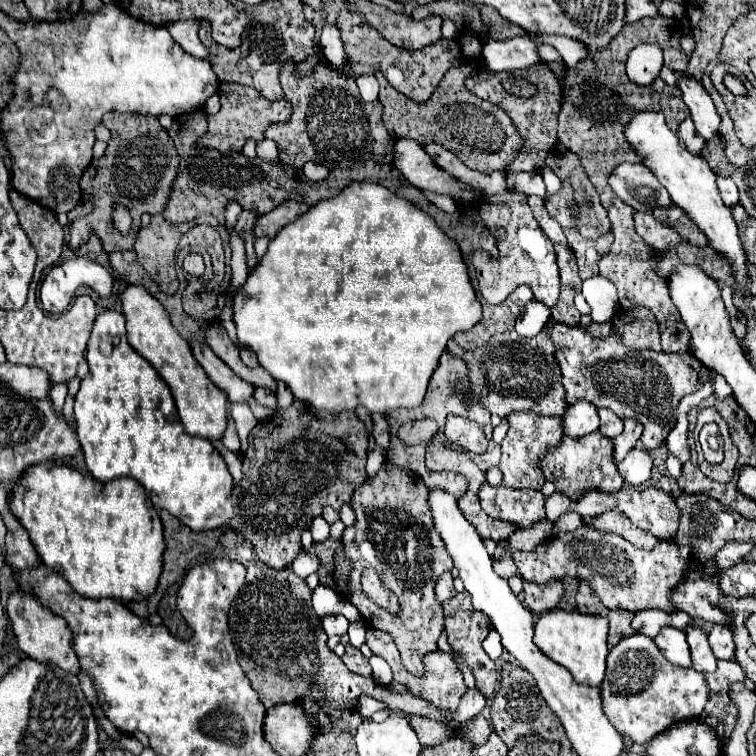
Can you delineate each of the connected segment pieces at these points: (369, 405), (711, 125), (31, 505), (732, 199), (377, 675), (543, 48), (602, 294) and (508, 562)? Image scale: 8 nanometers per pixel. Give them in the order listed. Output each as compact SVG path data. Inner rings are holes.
M364 181L364 183L352 183L348 189L344 189L344 193L338 193L338 195L332 197L332 199L322 199L322 201L318 201L314 207L310 207L306 213L302 213L292 225L286 225L286 227L270 241L268 251L264 253L264 257L260 259L260 263L248 273L246 283L244 283L242 287L238 287L238 289L232 293L232 311L234 311L232 321L234 321L234 325L236 325L238 345L252 349L252 351L256 353L256 359L258 359L260 367L264 367L274 379L284 381L284 383L290 387L294 399L304 401L304 403L312 405L312 407L318 409L318 411L328 411L328 413L334 413L334 415L338 415L340 411L354 411L354 409L360 407L360 405L366 407L368 411L376 411L376 413L386 413L386 411L400 409L400 407L408 407L408 409L418 407L418 405L422 403L422 399L424 399L426 385L428 385L428 381L430 381L430 377L432 377L432 373L434 373L434 369L436 369L436 361L440 359L440 353L446 349L446 341L448 341L454 333L458 333L458 331L468 331L468 329L474 327L474 325L480 321L480 317L482 317L482 307L480 307L480 303L476 301L474 289L472 289L470 279L468 279L468 269L466 269L466 265L464 265L464 261L462 261L462 255L460 255L460 249L456 247L456 243L454 243L454 241L448 241L448 237L438 229L438 225L432 221L432 217L426 215L424 211L420 211L418 207L414 207L410 201L396 197L394 193L390 193L386 187L382 187L382 185L378 185L378 183L366 183L366 181Z
M680 77L678 87L682 91L682 99L690 109L690 117L704 139L710 139L718 133L720 117L716 113L716 107L712 103L710 93L704 89L704 85L696 77Z
M34 465L24 473L24 485L12 493L10 509L30 533L30 541L40 555L40 561L52 569L58 569L82 597L112 597L132 603L146 601L156 593L164 565L166 541L162 521L152 507L144 487L136 479L124 477L98 483L90 475L84 475L66 465Z
M718 177L718 185L720 185L720 195L722 195L722 201L732 207L738 203L738 189L734 185L732 179L728 177Z
M372 655L370 657L370 665L374 669L374 681L378 685L390 685L392 683L392 671L390 665L380 657L380 655Z
M540 45L540 57L542 57L542 61L548 61L548 63L562 63L564 65L564 59L562 59L562 55L554 49L554 47L550 47L550 45Z
M600 275L590 277L582 285L582 295L584 295L584 299L588 301L588 305L592 309L590 317L596 323L606 323L616 315L618 295L616 295L616 287L608 279L604 279Z
M502 557L500 561L494 563L494 567L496 567L496 573L500 573L500 577L504 577L504 579L508 579L512 575L518 575L516 567L512 565L512 557Z

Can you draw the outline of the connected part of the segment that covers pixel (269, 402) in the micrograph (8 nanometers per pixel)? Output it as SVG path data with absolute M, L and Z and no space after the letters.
M254 387L254 401L258 401L258 405L270 407L270 409L276 407L276 397L274 397L274 393L270 393L270 391L264 389L264 387Z

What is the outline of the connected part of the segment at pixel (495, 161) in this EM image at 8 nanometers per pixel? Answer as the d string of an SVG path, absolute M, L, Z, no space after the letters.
M452 67L444 79L440 81L436 93L426 103L414 103L412 99L398 93L392 85L388 85L386 77L382 73L376 73L376 79L380 83L380 101L384 105L382 121L388 133L394 139L412 139L420 145L426 143L440 143L446 149L450 149L458 159L476 171L492 173L492 171L504 171L504 165L508 165L520 147L520 135L516 133L516 127L512 125L512 119L494 103L482 101L464 85L464 67Z

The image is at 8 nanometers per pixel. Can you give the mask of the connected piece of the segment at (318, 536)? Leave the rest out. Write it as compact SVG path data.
M314 517L310 525L310 533L314 537L314 543L322 543L330 533L330 525L324 521L324 517Z

